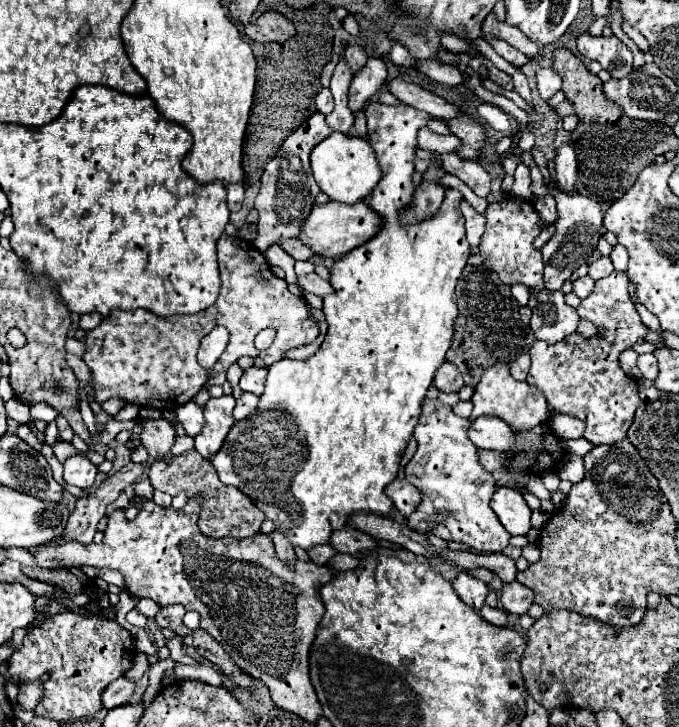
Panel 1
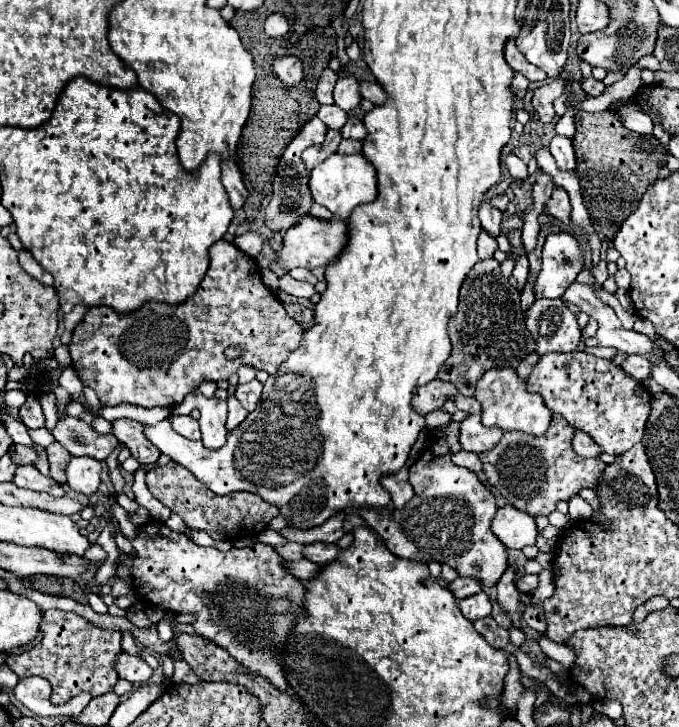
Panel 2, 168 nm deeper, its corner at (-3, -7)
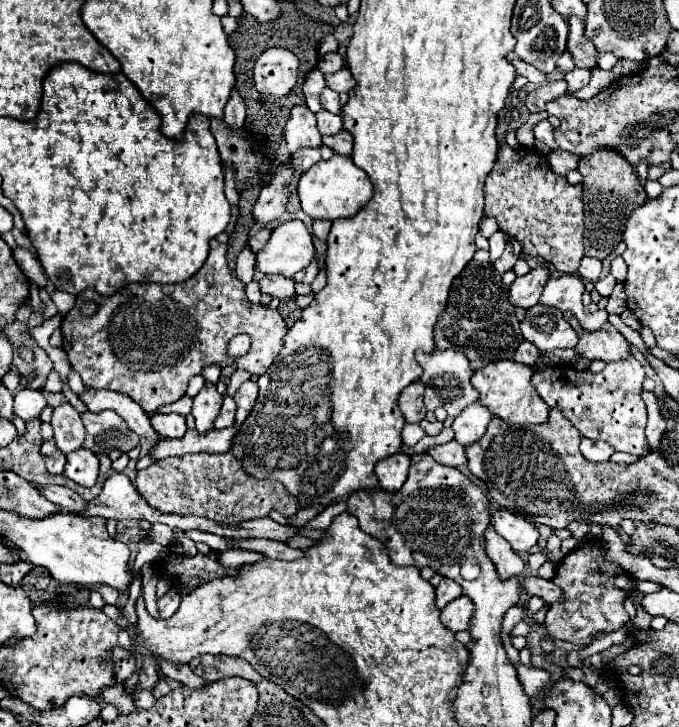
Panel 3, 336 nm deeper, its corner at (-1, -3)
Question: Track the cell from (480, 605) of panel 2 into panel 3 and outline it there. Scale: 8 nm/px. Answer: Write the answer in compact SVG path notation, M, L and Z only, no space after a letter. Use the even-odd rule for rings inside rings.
M457 597L455 601L447 603L441 611L441 621L445 627L451 631L463 631L471 625L471 615L473 615L473 603L467 597Z

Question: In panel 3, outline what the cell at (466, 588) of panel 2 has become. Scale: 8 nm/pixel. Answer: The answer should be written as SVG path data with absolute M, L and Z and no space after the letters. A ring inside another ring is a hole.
M443 579L443 581L439 583L439 587L435 589L435 595L437 595L437 607L443 609L449 601L461 597L461 595L463 595L463 589L459 587L459 583L455 583L455 581L451 581L451 579Z

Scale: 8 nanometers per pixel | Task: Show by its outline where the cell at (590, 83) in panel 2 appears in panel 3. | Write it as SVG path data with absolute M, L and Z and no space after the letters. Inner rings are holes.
M575 67L573 71L567 71L565 73L565 81L569 83L569 91L575 91L575 89L581 89L581 87L585 87L587 83L589 83L589 77L591 77L591 71L587 71L587 69L579 69L579 67Z

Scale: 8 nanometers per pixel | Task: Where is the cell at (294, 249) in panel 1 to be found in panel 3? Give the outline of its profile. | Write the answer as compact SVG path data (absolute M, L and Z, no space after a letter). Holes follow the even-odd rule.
M261 227L261 229L251 237L249 247L251 247L255 253L259 253L259 251L265 247L265 243L269 241L269 235L271 235L271 229L269 229L269 227Z

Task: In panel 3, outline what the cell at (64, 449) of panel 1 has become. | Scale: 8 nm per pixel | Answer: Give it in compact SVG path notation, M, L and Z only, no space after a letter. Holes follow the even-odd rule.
M49 439L43 443L41 447L41 455L45 459L45 465L47 465L47 471L57 475L57 473L63 473L63 467L65 467L65 453L59 451L59 447L55 445L55 439Z

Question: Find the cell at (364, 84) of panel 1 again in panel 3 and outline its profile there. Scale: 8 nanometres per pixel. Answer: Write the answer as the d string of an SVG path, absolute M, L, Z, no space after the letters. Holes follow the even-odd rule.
M339 131L339 135L325 135L323 143L335 149L335 153L339 155L351 155L353 151L353 139L349 131Z

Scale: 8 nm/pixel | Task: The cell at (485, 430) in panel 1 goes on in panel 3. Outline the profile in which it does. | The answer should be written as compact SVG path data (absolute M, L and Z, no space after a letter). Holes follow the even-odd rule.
M479 403L467 405L453 421L453 431L455 431L455 441L461 445L471 445L477 443L483 433L487 431L487 425L491 421L491 411Z

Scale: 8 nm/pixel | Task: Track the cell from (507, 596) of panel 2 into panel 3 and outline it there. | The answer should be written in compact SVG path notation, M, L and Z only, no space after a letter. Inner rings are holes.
M491 525L485 531L485 539L487 539L487 549L485 551L491 557L491 561L495 563L499 577L501 579L521 577L521 573L525 569L523 559L515 551L511 551L511 545L503 537L495 535L495 531L491 531Z

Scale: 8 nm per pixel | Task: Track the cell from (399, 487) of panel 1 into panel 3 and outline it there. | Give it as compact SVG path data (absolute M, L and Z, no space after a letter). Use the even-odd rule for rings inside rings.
M405 453L385 457L375 465L379 485L385 491L399 491L399 487L403 487L403 483L407 481L407 471L409 471L409 455Z

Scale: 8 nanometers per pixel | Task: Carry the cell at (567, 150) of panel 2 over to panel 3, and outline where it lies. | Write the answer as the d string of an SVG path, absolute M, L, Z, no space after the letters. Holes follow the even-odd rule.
M541 121L537 127L535 127L535 139L543 141L551 151L557 151L559 147L555 147L555 129L549 121Z

